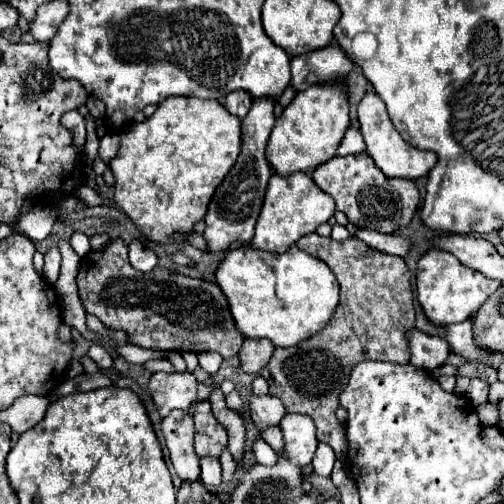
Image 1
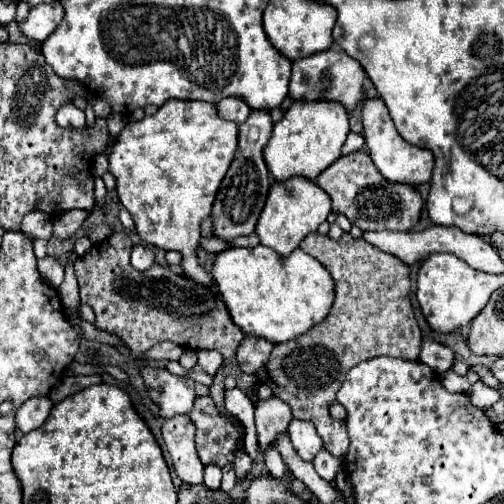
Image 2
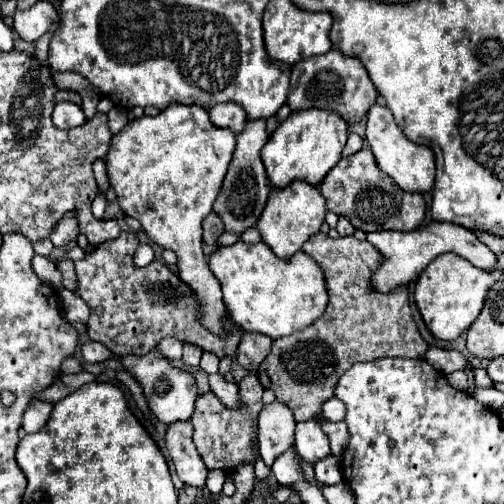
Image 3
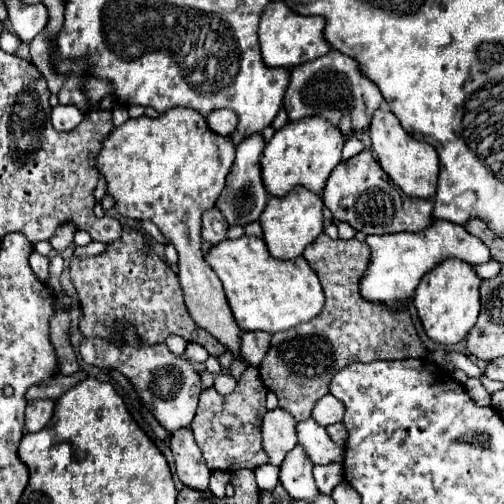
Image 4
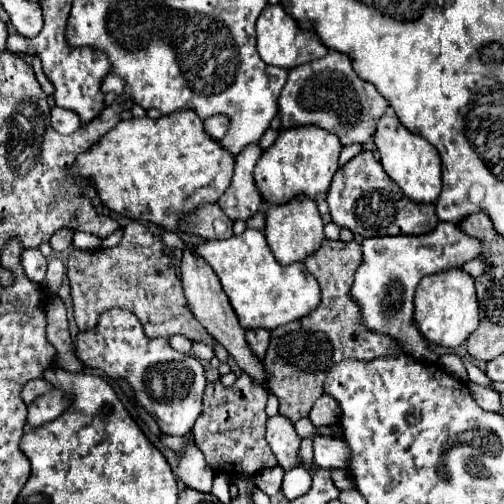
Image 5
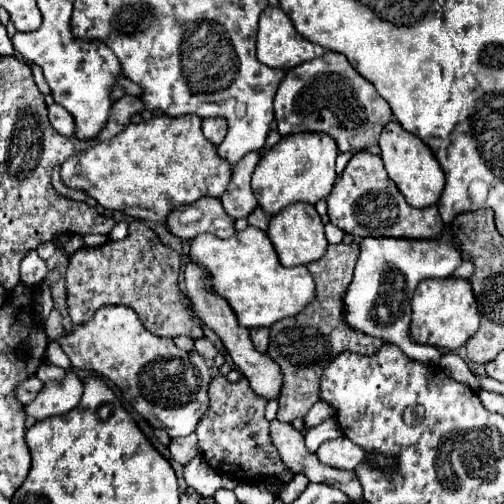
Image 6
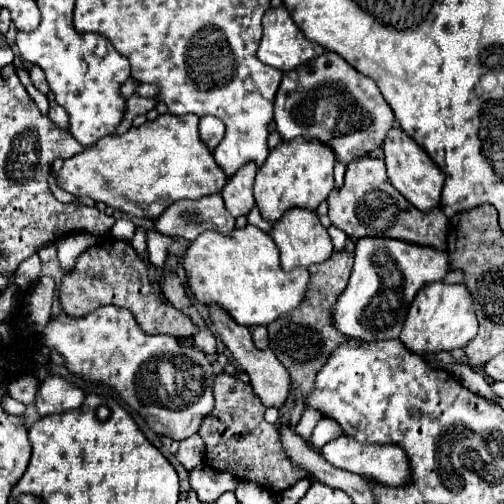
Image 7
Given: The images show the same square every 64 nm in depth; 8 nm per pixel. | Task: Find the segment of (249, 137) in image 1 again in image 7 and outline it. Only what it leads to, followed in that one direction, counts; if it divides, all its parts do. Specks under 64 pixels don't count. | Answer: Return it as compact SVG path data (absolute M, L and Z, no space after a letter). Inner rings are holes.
M244 164L244 168L240 168L240 172L222 190L226 208L234 218L246 216L250 212L250 208L254 206L252 186L254 186L256 170L258 168L254 164Z

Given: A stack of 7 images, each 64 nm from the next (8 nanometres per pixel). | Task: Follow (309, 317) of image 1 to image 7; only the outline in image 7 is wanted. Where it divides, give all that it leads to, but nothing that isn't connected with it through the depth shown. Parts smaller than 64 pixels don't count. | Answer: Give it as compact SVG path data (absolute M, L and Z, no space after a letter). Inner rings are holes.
M246 226L234 230L232 234L206 230L186 248L182 262L184 262L188 290L196 298L196 302L216 304L218 308L224 308L242 326L256 326L256 324L268 326L284 312L292 312L292 308L296 308L296 304L300 304L300 300L304 298L304 288L308 286L308 270L294 268L292 272L284 272L278 258L278 246L274 244L272 236L256 226Z

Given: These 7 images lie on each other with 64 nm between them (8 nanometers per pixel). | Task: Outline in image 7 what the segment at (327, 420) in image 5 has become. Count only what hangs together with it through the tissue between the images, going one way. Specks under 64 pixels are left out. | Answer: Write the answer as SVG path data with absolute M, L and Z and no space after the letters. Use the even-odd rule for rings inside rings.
M306 408L304 410L304 414L302 414L302 418L298 420L298 424L296 426L292 426L290 422L282 422L280 426L288 426L288 428L294 428L294 432L296 434L300 434L300 438L304 440L304 442L308 442L308 446L312 446L310 444L310 436L312 436L312 430L314 430L314 426L318 424L318 420L322 418L322 414L318 412L318 410L314 410L314 408Z

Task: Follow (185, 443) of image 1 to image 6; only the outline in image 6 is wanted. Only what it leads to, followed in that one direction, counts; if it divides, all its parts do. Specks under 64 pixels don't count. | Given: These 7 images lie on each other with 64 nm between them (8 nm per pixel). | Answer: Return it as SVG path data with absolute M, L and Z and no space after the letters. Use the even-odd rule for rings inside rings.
M196 456L190 464L186 464L184 478L186 478L186 484L204 498L214 496L216 490L220 490L220 488L228 488L228 490L236 488L236 480L232 476L216 472L214 468L208 468L208 464L204 464L202 456Z

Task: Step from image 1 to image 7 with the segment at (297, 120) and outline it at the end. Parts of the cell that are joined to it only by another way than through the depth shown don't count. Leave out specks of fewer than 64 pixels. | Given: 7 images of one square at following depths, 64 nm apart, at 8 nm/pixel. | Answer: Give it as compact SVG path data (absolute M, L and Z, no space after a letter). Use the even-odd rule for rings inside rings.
M300 138L280 142L274 150L270 150L270 156L256 174L254 198L262 218L268 222L278 222L290 208L306 208L316 212L320 202L324 202L334 190L334 164L336 158L332 156L330 148L324 148L324 144Z

